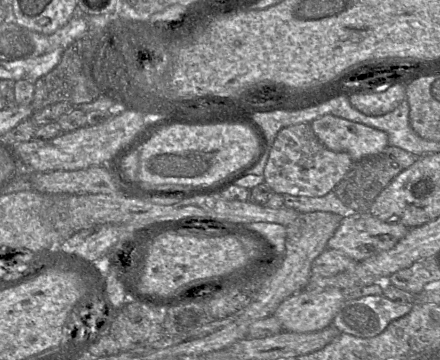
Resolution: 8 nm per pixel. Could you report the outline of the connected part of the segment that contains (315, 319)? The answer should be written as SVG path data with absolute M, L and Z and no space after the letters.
M340 288L303 290L285 299L273 315L280 321L283 330L315 332L332 324L344 301L345 297Z

